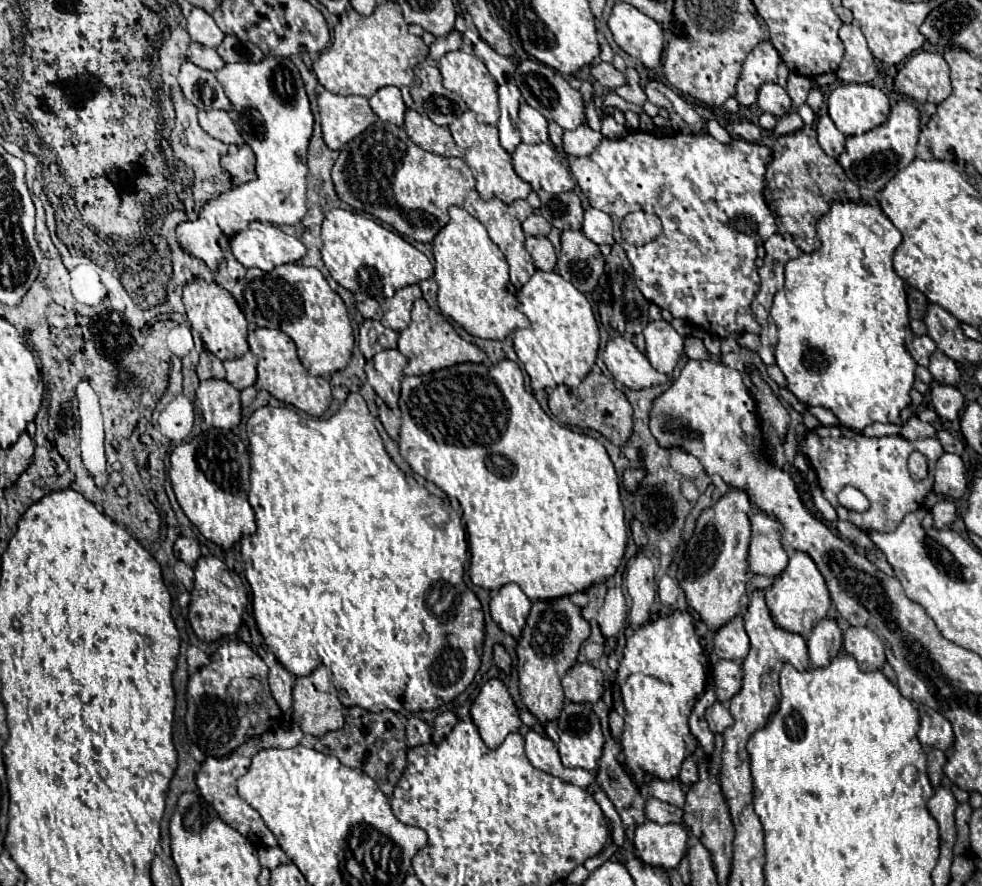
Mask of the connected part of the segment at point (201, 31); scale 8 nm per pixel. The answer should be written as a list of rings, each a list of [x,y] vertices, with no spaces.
[[[192,8],[188,16],[188,34],[194,42],[208,48],[218,48],[224,40],[224,32],[216,26],[214,18],[202,8]]]

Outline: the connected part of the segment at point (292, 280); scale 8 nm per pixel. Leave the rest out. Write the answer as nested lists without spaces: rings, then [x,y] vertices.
[[[282,264],[272,272],[250,268],[246,276],[236,282],[232,296],[236,298],[246,320],[260,328],[274,328],[276,316],[278,328],[294,340],[300,362],[312,376],[328,378],[348,366],[354,348],[348,310],[342,298],[330,290],[318,268],[308,268],[302,264]]]

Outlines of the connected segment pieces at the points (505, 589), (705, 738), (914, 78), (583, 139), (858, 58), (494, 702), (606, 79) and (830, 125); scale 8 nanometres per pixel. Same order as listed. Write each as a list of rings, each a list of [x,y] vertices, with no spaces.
[[[516,584],[502,586],[490,600],[492,620],[506,634],[512,634],[514,638],[522,636],[522,628],[526,624],[530,608],[532,608],[532,602]]]
[[[714,688],[706,690],[706,696],[708,700],[698,700],[692,714],[690,714],[690,732],[696,736],[696,740],[700,742],[700,748],[706,756],[712,754],[714,750],[714,734],[710,732],[708,728],[708,722],[706,722],[706,710],[716,702],[716,694],[714,694]]]
[[[914,52],[894,78],[894,92],[918,104],[940,104],[952,92],[950,68],[938,52]]]
[[[580,125],[576,130],[564,130],[562,150],[568,156],[580,157],[591,154],[604,137],[589,126]]]
[[[844,24],[838,32],[846,52],[840,68],[836,70],[836,78],[840,82],[872,82],[878,74],[874,56],[868,48],[868,42],[862,34],[852,24]]]
[[[496,678],[484,684],[470,708],[470,716],[480,730],[484,744],[492,750],[498,748],[508,734],[518,732],[522,726],[522,720],[506,686]]]
[[[596,62],[592,64],[592,72],[590,72],[602,86],[608,86],[608,88],[618,88],[626,82],[626,76],[622,72],[618,72],[612,64],[608,62]]]
[[[822,114],[822,116],[818,118],[816,130],[818,130],[818,142],[820,142],[822,150],[824,150],[828,156],[838,158],[838,156],[844,152],[846,136],[836,128],[836,124],[832,122],[832,118],[830,118],[828,114]]]

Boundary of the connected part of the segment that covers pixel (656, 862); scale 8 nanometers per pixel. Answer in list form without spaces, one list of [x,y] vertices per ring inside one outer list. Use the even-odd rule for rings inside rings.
[[[646,820],[636,830],[634,846],[646,864],[672,870],[678,868],[688,850],[688,832],[680,824],[660,826]]]

